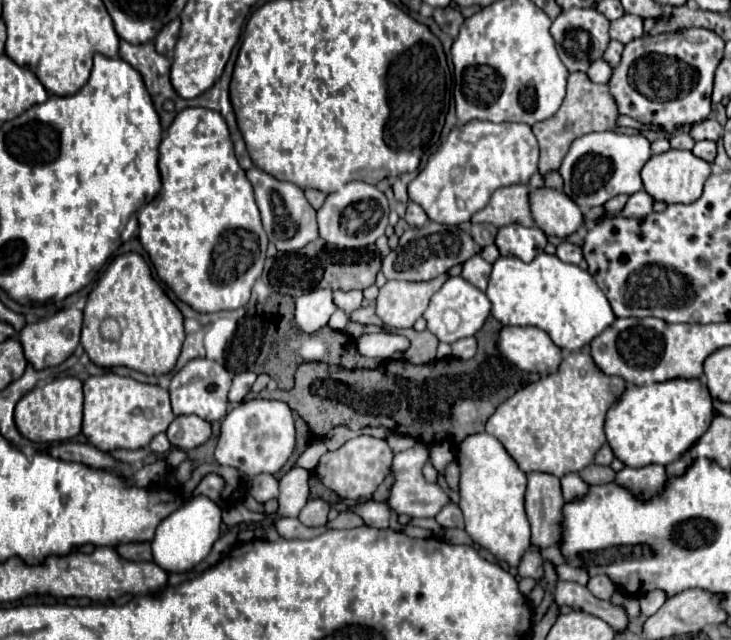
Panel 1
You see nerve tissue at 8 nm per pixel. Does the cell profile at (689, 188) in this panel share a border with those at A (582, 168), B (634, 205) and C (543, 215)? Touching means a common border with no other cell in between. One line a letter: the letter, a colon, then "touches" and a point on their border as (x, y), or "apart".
A: touches (641, 171)
B: touches (649, 194)
C: apart

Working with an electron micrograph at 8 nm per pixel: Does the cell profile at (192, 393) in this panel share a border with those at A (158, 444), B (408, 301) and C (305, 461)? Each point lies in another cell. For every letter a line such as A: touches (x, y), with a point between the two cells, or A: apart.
A: apart
B: apart
C: apart

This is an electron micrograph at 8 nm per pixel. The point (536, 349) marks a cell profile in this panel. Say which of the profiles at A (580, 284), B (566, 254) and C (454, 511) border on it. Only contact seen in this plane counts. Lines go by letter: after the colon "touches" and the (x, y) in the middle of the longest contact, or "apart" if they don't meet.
A: touches (541, 330)
B: apart
C: apart

